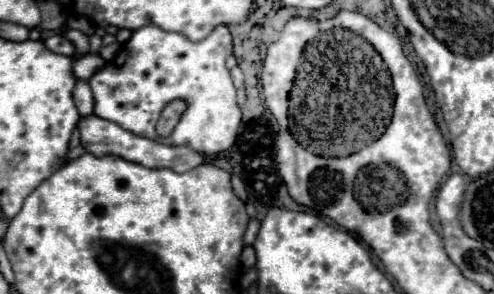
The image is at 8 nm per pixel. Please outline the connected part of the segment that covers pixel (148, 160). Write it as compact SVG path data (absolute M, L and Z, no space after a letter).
M88 115L88 117L82 117L78 121L78 131L80 131L80 141L82 141L82 147L96 155L96 157L104 157L104 155L114 155L114 157L120 157L120 159L128 159L132 163L140 163L144 167L152 167L152 169L172 169L176 173L184 173L184 171L190 171L192 167L198 167L204 163L204 157L196 151L192 151L190 147L170 147L170 145L162 145L158 141L152 141L152 139L146 139L146 137L138 137L134 133L128 133L124 131L122 127L110 123L110 121L104 121L100 117L94 117L94 115Z

